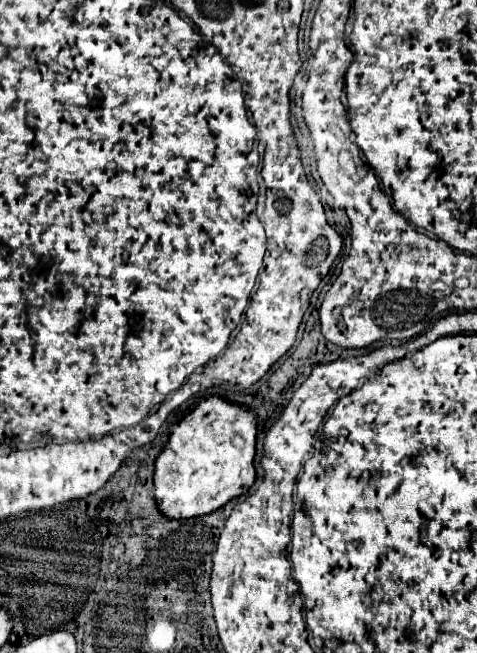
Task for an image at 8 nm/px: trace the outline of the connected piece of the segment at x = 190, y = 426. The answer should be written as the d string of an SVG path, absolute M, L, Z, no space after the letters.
M220 396L202 400L172 432L166 448L156 458L154 472L154 498L168 518L194 518L204 516L232 498L246 494L256 480L254 456L256 456L256 434L258 434L258 414L248 406L228 402Z

